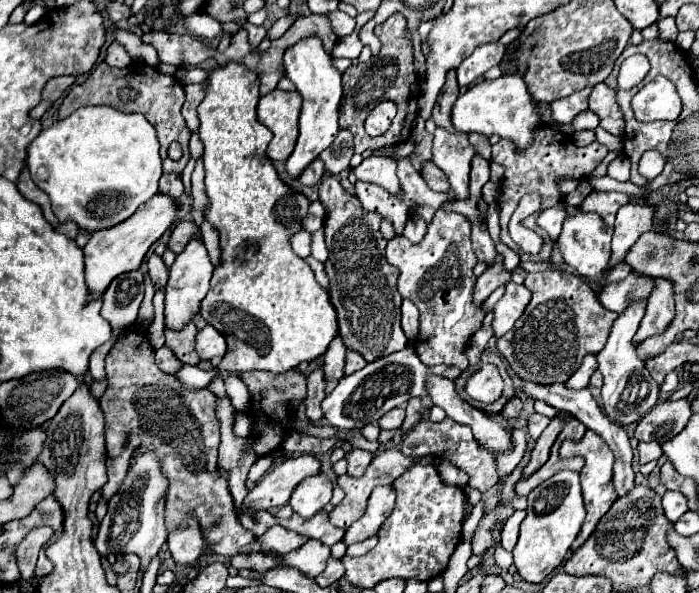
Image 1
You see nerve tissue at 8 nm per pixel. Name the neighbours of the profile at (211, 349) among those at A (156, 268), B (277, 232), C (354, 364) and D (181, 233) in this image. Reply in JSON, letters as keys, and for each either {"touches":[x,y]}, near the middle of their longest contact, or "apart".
{"A":"apart","B":{"touches":[222,335]},"C":"apart","D":"apart"}

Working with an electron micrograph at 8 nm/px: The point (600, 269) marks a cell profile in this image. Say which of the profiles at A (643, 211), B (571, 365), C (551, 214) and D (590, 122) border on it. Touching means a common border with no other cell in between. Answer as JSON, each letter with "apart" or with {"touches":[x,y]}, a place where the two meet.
{"A":{"touches":[611,250]},"B":{"touches":[582,277]},"C":{"touches":[562,228]},"D":"apart"}

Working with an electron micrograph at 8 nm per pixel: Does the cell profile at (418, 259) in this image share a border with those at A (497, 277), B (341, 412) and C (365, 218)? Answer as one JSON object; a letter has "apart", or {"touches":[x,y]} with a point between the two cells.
{"A":{"touches":[472,295]},"B":{"touches":[425,363]},"C":{"touches":[397,270]}}

